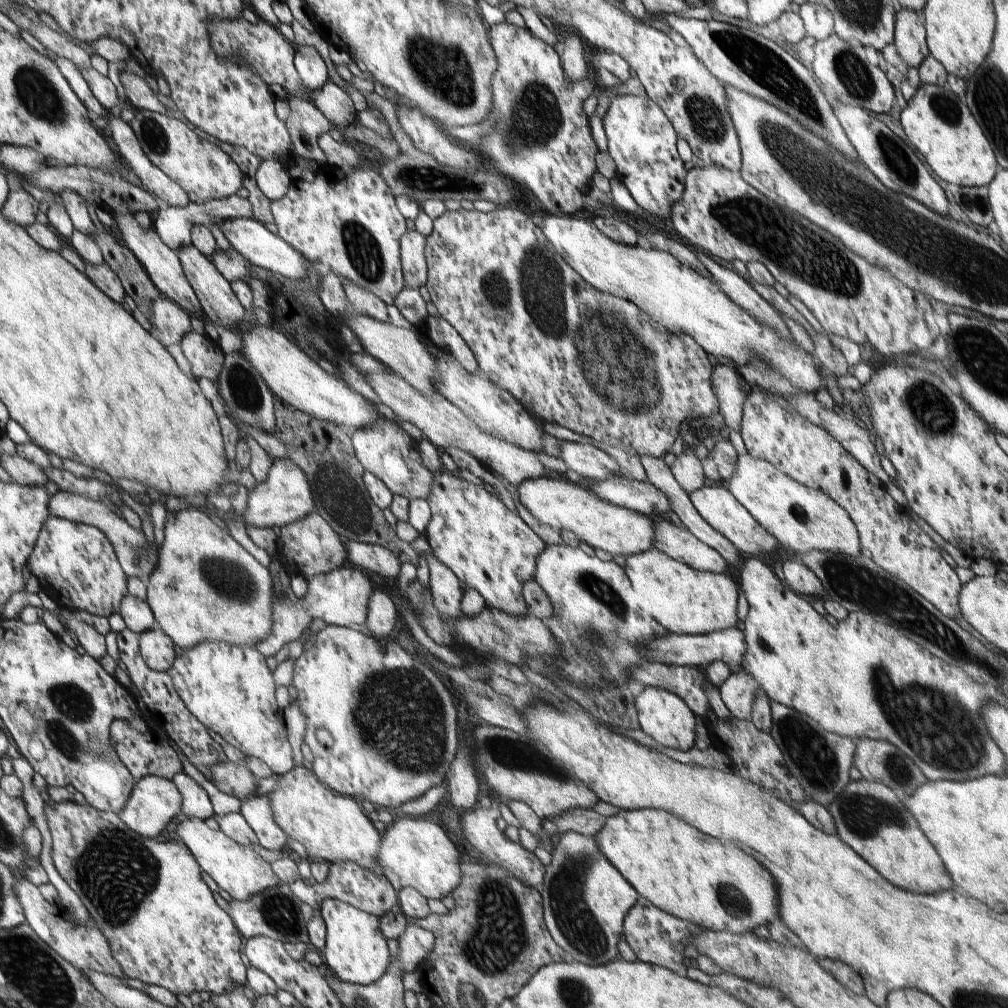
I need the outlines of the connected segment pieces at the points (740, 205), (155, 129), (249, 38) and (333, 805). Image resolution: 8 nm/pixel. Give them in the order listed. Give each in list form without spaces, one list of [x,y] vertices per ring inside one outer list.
[[[717,164],[689,170],[685,176],[683,196],[677,204],[673,204],[669,220],[673,222],[675,232],[683,236],[691,248],[705,252],[715,260],[727,264],[731,264],[735,258],[745,264],[761,262],[791,296],[803,302],[803,306],[813,314],[827,334],[845,336],[857,346],[867,342],[879,356],[897,360],[901,356],[913,356],[927,350],[939,336],[933,320],[935,312],[929,306],[927,294],[911,290],[909,286],[901,284],[901,280],[895,280],[895,276],[891,276],[887,270],[869,264],[857,252],[843,246],[835,236],[823,228],[817,228],[801,214],[773,204],[761,192],[751,188],[739,172],[731,172]]]
[[[133,108],[133,118],[129,126],[149,162],[161,168],[161,172],[175,180],[187,194],[195,194],[199,202],[229,198],[235,194],[237,188],[243,186],[243,174],[239,166],[215,142],[203,138],[193,126],[177,118],[137,108]]]
[[[243,18],[237,20],[213,20],[209,24],[209,38],[211,38],[211,48],[219,58],[229,58],[229,56],[239,56],[241,62],[251,66],[263,82],[269,84],[279,84],[287,94],[291,94],[295,88],[301,86],[301,80],[297,76],[297,70],[293,66],[293,56],[295,56],[295,46],[291,46],[275,26],[259,20],[257,24],[249,24]]]
[[[293,768],[285,776],[277,776],[277,786],[267,794],[271,804],[271,818],[279,830],[289,840],[297,840],[307,856],[313,860],[321,860],[325,864],[339,864],[339,862],[355,862],[365,870],[381,874],[381,866],[377,864],[379,852],[379,834],[373,832],[371,822],[365,818],[357,804],[343,796],[327,790],[325,786],[317,784],[311,770]]]

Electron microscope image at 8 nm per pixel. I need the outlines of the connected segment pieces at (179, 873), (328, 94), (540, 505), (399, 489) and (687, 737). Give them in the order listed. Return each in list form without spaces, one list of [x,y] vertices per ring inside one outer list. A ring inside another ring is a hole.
[[[45,800],[45,820],[47,820],[47,828],[51,834],[51,862],[55,866],[55,870],[59,872],[59,876],[65,880],[65,884],[77,894],[77,898],[81,900],[83,908],[89,914],[89,920],[93,920],[101,934],[105,934],[105,940],[111,948],[111,956],[113,960],[119,964],[121,972],[125,974],[125,978],[135,978],[143,984],[157,984],[167,988],[175,998],[189,996],[191,992],[199,992],[199,990],[207,990],[211,996],[221,996],[231,992],[233,988],[243,988],[245,986],[245,966],[241,962],[239,956],[239,948],[241,948],[241,938],[239,938],[239,930],[235,928],[235,924],[231,924],[231,918],[213,902],[209,888],[203,884],[201,876],[199,876],[199,864],[195,860],[195,856],[187,850],[187,848],[179,848],[177,842],[157,842],[151,838],[143,838],[137,832],[133,832],[115,812],[101,812],[93,806],[81,806],[81,804],[73,804],[73,802],[51,802]]]
[[[331,80],[317,92],[311,92],[309,102],[335,126],[349,126],[357,122],[357,112],[353,110],[351,100],[341,92]]]
[[[553,474],[525,480],[517,486],[517,494],[527,512],[531,512],[539,522],[551,526],[553,530],[569,530],[579,540],[587,542],[591,548],[601,548],[611,556],[623,554],[627,558],[653,548],[655,522],[651,522],[649,516],[617,504],[609,504],[591,494],[589,490],[585,490],[583,486],[571,484],[561,476]]]
[[[385,420],[383,424],[371,428],[353,430],[349,438],[351,438],[353,454],[359,460],[359,464],[365,468],[365,472],[371,472],[373,476],[381,478],[389,488],[389,492],[393,492],[393,496],[403,496],[407,500],[425,500],[429,496],[433,488],[431,474],[423,468],[419,460],[417,444],[401,430],[401,426]]]
[[[643,688],[635,696],[635,710],[637,710],[637,720],[641,730],[651,736],[657,744],[667,746],[667,748],[677,748],[677,750],[689,750],[693,748],[693,732],[695,732],[695,718],[689,706],[675,696],[673,692],[667,692],[663,688]]]

